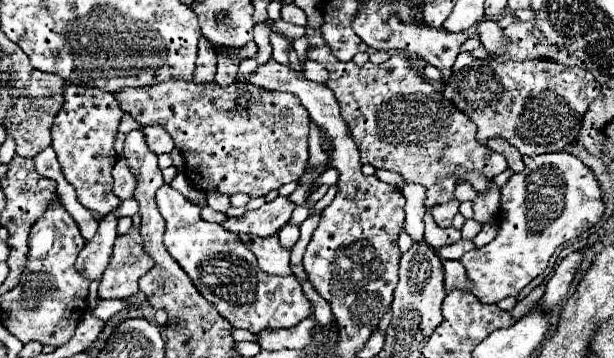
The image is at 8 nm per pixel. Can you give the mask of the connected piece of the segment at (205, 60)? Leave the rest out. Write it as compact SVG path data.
M200 39L198 59L196 59L196 71L194 71L194 83L214 81L214 75L216 75L216 57L218 55L214 55L214 45L208 39Z

